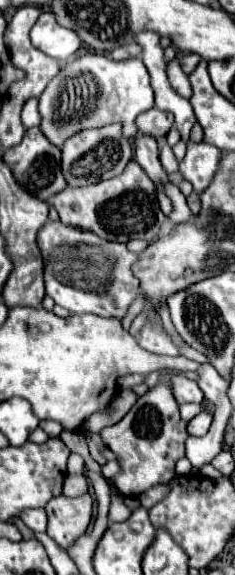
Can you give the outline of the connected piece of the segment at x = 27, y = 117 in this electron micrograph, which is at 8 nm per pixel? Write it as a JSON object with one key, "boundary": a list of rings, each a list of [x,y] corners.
{"boundary":[[[27,100],[27,104],[23,106],[21,112],[21,120],[23,124],[29,126],[39,126],[39,110],[37,110],[37,100]]]}

